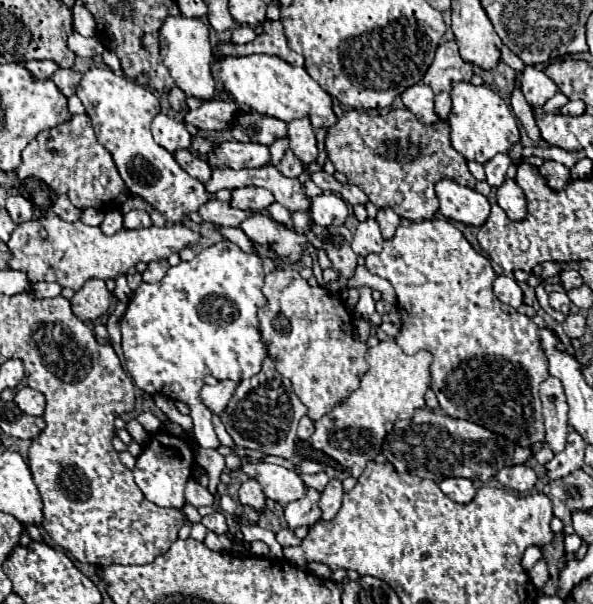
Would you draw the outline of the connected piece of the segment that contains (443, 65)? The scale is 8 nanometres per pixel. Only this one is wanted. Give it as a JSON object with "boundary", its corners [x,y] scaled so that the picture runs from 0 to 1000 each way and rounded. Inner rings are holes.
{"boundary":[[[747,70],[740,73],[737,86],[734,86],[734,99],[723,109],[723,116],[713,126],[713,136],[734,152],[757,152],[761,139],[767,136],[781,136],[781,132],[794,132],[798,126],[798,109],[791,103],[784,103],[774,93],[774,83],[767,76],[767,70]]]}

